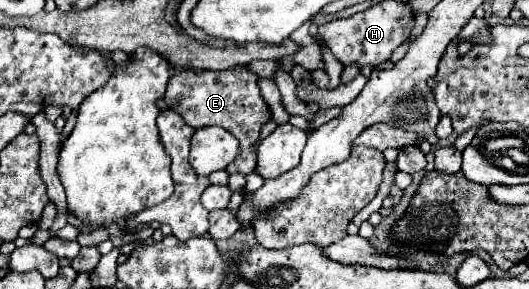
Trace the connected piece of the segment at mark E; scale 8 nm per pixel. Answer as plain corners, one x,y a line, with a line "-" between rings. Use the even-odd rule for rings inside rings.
235,66
229,70
213,72
213,70
201,70
199,74
193,68
181,68
175,70
167,84
165,92
165,104
181,114
181,118
193,126
193,128
203,128
203,126
221,126
229,130
237,140
239,140
239,150
241,156
237,156
225,170
227,174
251,174
257,166
257,140
261,128
271,120
269,106
265,104
259,84
259,76
249,70
249,66

